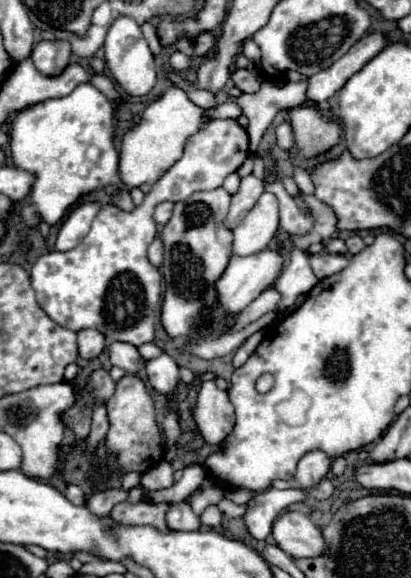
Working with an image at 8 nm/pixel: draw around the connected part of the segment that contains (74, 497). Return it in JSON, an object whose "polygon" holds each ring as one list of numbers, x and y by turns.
{"polygon":[[67,486,65,498,67,498,69,502,77,504,77,506,83,506,83,504,85,504,85,494,83,494,83,490,81,490,79,486]]}

